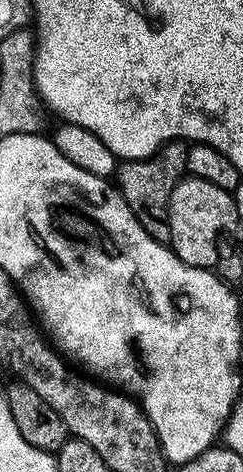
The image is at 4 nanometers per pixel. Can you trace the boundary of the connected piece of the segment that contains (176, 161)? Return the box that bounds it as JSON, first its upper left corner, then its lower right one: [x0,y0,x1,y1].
[115,140,189,244]

